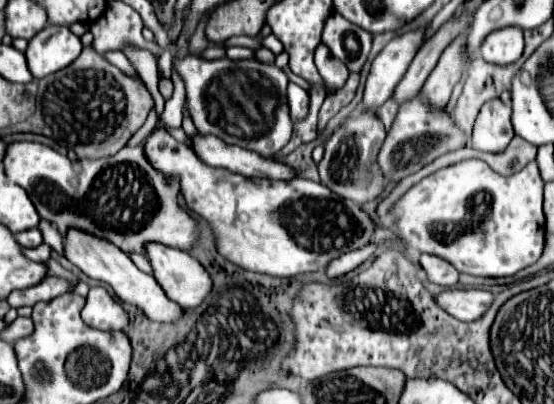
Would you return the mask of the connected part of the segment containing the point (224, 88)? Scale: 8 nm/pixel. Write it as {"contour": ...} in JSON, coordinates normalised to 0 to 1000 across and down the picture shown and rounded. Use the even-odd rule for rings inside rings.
{"contour":[[[291,67],[273,77],[280,82],[280,101],[309,126],[312,166],[334,200],[341,275],[363,334],[399,339],[406,354],[457,369],[475,389],[493,389],[511,369],[525,344],[529,309],[518,270],[518,186],[504,166],[468,156],[464,146],[374,151],[345,131],[319,141],[319,106],[305,101]]]}

